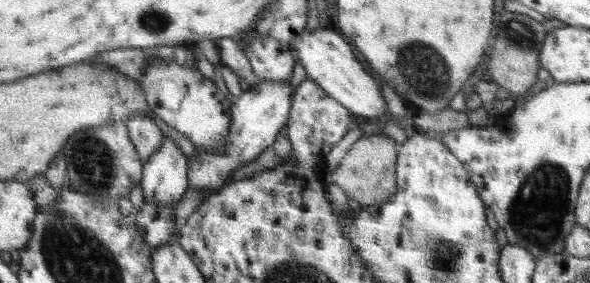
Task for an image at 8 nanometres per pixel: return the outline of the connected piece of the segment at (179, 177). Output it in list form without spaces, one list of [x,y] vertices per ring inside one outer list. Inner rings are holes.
[[[164,136],[163,144],[144,164],[140,185],[143,190],[144,202],[151,202],[155,208],[173,208],[183,198],[183,194],[188,190],[187,167],[189,159],[177,144]]]

